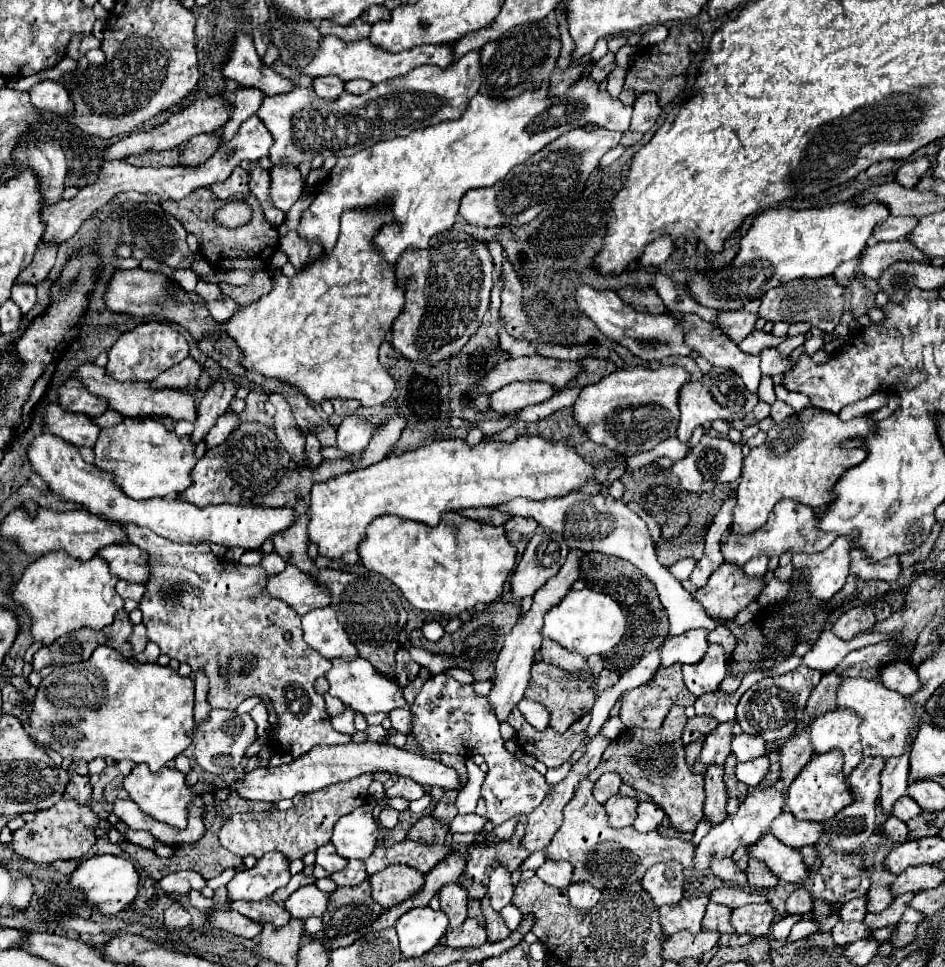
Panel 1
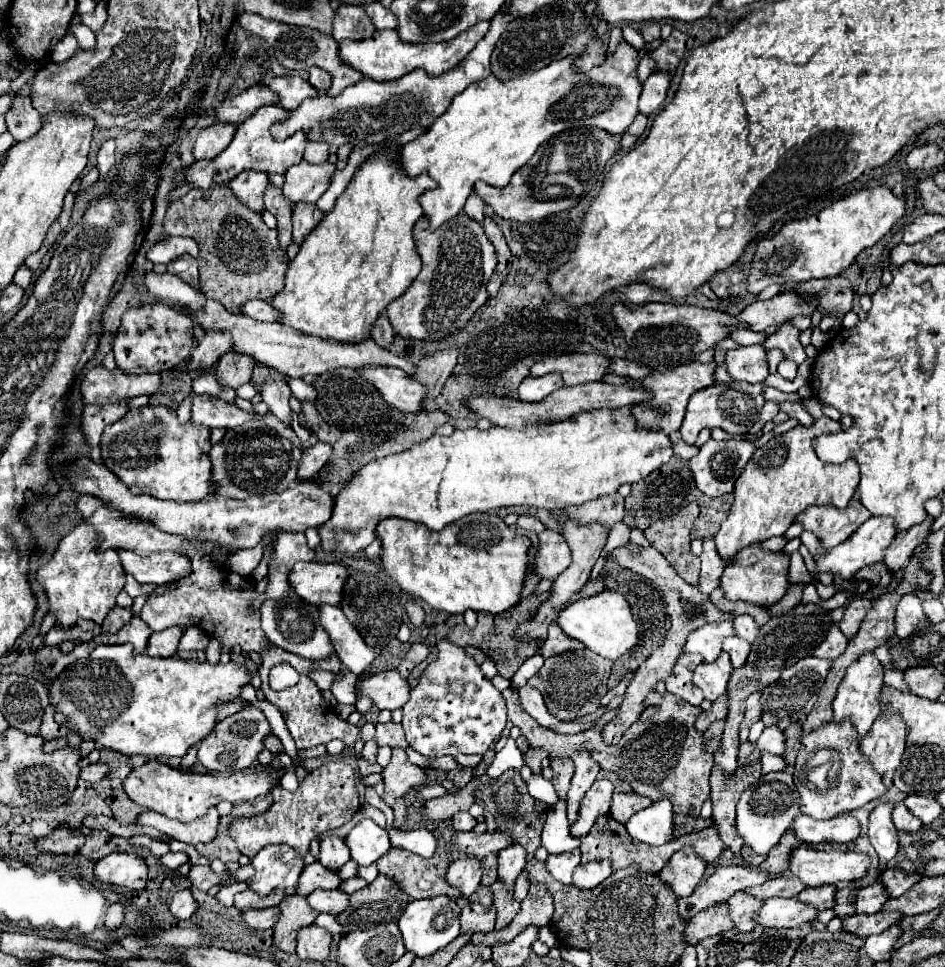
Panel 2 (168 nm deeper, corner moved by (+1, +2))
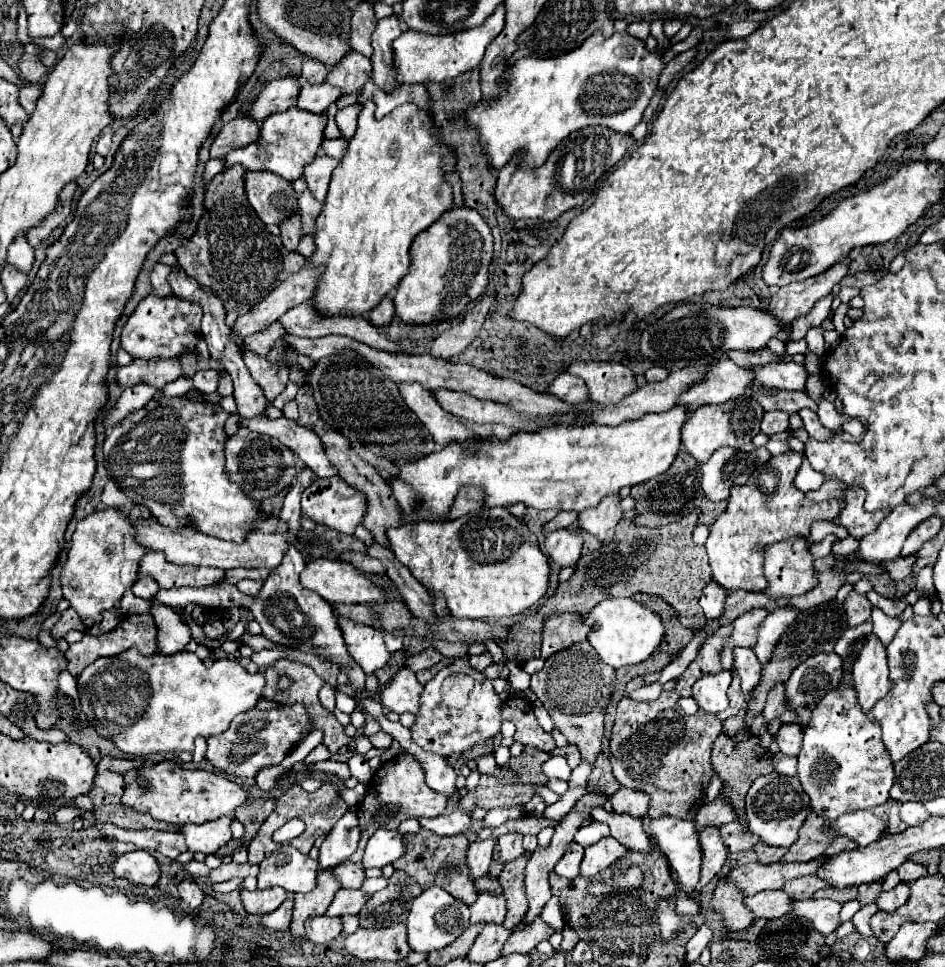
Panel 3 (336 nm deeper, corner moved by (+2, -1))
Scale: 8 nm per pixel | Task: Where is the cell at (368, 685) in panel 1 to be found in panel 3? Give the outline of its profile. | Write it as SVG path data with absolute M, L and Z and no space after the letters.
M401 668L387 684L385 688L379 692L381 704L389 710L389 712L417 712L417 702L419 702L419 694L421 694L423 684L417 682L415 674L409 672L407 668Z

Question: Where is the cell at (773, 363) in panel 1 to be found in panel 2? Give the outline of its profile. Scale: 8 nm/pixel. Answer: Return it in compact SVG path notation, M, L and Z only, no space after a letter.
M782 325L776 333L772 333L766 343L764 343L766 349L772 349L772 347L778 347L784 351L786 359L792 359L796 361L798 365L806 359L806 353L802 343L800 343L800 329L796 329L794 325Z

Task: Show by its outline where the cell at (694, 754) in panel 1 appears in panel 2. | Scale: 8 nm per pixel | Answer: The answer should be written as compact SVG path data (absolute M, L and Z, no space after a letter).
M725 720L715 721L703 733L704 750L714 753L720 747L722 741L722 729L724 729Z

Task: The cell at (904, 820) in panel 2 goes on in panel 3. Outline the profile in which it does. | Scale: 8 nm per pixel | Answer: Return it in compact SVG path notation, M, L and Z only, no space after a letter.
M903 802L899 808L899 818L907 826L917 826L929 818L929 812L925 812L923 804L913 804L913 802Z

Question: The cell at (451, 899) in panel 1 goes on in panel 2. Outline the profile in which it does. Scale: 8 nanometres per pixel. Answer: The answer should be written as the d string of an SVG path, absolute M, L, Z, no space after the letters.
M460 857L450 863L448 883L460 889L464 899L468 899L480 887L480 879L482 879L482 859Z

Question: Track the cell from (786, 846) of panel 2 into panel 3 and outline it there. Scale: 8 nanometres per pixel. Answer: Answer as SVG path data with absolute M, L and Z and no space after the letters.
M809 812L801 830L799 838L793 842L793 846L785 852L781 858L783 862L809 862L825 854L825 848L835 838L831 832L821 832L821 826L827 824L827 820L821 820L815 812Z

